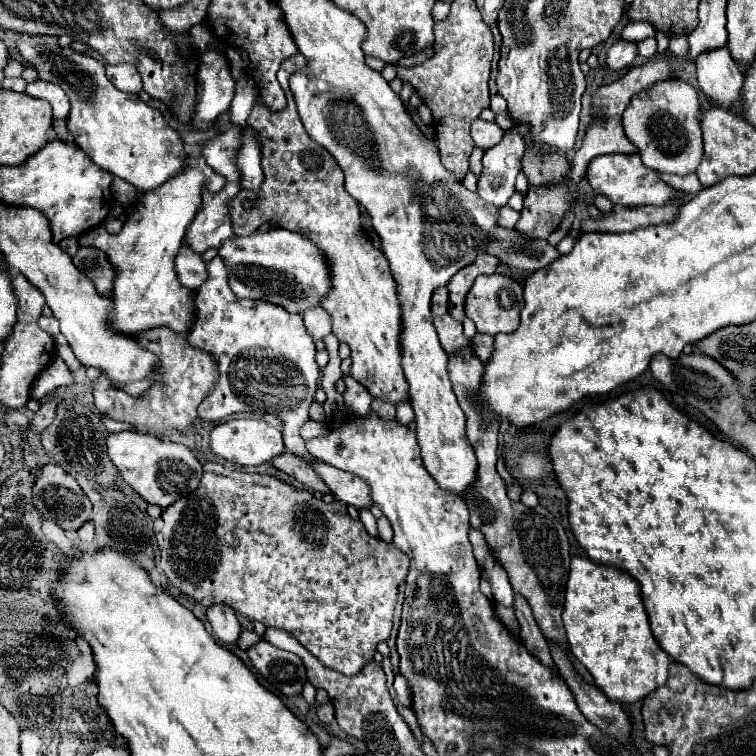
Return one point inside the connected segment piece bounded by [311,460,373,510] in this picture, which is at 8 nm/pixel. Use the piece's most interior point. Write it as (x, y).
(354, 491)

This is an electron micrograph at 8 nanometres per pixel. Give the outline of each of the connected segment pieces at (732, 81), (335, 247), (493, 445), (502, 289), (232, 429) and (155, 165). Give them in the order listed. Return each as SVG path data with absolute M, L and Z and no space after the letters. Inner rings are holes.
M723 46L711 52L703 52L695 60L695 66L701 90L723 108L729 108L731 102L737 100L737 94L741 92L745 78L733 62L729 50Z
M295 54L295 56L287 58L277 72L277 80L287 96L287 106L283 110L273 112L263 102L255 100L253 110L247 118L247 124L257 132L259 142L261 142L261 168L263 168L265 180L257 194L249 192L249 190L241 190L229 202L233 232L235 234L253 234L259 230L261 224L275 222L279 228L307 236L327 256L327 266L329 266L329 274L331 274L331 290L327 296L323 296L321 308L325 308L333 320L331 332L339 338L339 342L345 342L351 348L351 360L353 360L351 376L357 382L361 382L371 392L373 398L381 398L381 400L399 404L403 400L409 400L409 386L407 386L403 370L401 370L401 350L399 350L401 308L397 302L395 280L389 272L389 264L387 264L383 252L373 248L371 242L367 240L367 236L363 234L359 204L343 188L343 172L339 172L335 158L325 148L319 148L319 144L315 144L307 136L307 132L299 120L295 100L289 90L289 76L293 72L297 72L299 68L305 68L305 60L301 54ZM243 200L257 200L257 206L253 210L245 210L241 206Z
M463 348L459 352L453 352L449 356L449 378L453 384L453 392L459 400L461 410L467 418L467 438L475 448L477 456L477 480L475 484L463 494L463 500L467 504L467 510L471 514L471 526L479 532L483 532L491 554L495 560L505 568L509 582L515 590L515 594L523 596L533 616L543 632L543 636L561 646L563 652L569 656L567 636L561 622L563 614L563 602L565 602L565 584L569 576L569 540L563 530L563 526L555 520L555 516L545 510L543 506L527 508L527 506L513 506L505 492L505 482L495 470L497 462L497 432L499 432L499 420L491 420L489 428L481 428L481 410L475 404L475 400L469 400L465 394L469 390L477 390L483 376L483 364L477 360L473 348Z
M491 274L491 276L479 276L475 284L471 286L465 302L465 314L471 318L477 326L477 332L485 334L499 334L499 332L515 332L519 326L519 312L523 308L523 286L503 274Z
M239 418L229 420L213 428L211 432L211 450L225 460L231 460L239 466L257 466L263 462L269 462L273 456L279 456L283 452L283 436L281 430L269 426L265 420L253 420L253 418Z
M33 34L19 36L17 52L25 64L37 70L41 80L55 82L63 88L71 104L67 130L75 144L103 170L127 180L139 192L153 190L183 170L183 144L163 114L145 104L137 94L119 92L105 76L105 66L95 58L71 48L61 48L55 36ZM167 142L171 142L171 146L167 146Z

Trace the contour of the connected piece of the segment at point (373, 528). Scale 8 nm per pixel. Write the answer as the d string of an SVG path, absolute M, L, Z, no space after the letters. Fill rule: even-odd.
M359 512L359 520L363 522L363 526L365 526L365 530L373 536L373 538L379 538L379 534L377 534L377 524L375 524L375 516L371 514L371 512Z

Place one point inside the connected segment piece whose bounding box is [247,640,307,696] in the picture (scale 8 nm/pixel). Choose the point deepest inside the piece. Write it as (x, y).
(284, 671)

